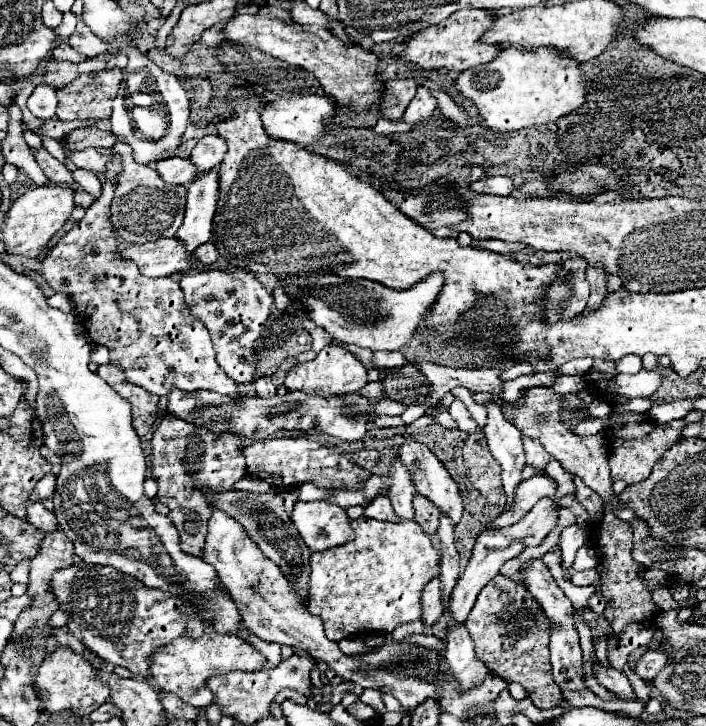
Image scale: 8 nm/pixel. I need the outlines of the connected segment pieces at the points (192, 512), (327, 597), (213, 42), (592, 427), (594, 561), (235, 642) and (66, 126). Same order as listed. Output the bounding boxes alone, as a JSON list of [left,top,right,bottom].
[[152,414,246,556],[310,518,440,642],[200,20,228,46],[576,418,602,434],[563,545,599,579],[150,630,266,708],[38,118,96,138]]

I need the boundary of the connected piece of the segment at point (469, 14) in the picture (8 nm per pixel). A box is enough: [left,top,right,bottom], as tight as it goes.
[398,10,500,72]

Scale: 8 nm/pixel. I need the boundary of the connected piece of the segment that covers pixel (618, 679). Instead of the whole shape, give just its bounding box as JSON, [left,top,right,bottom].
[594,666,638,700]

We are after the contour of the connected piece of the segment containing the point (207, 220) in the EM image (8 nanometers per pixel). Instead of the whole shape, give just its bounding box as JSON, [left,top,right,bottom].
[176,170,218,252]

